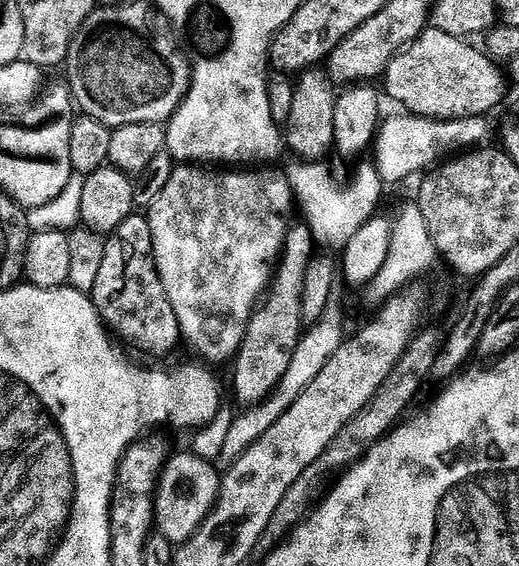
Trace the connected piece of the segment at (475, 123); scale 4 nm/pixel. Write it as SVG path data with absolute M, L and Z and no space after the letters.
M399 114L403 116L399 116L397 118L393 118L389 121L387 119L384 121L384 124L380 127L380 130L378 134L376 135L376 142L373 146L373 153L375 152L377 156L377 160L375 160L375 167L376 170L378 171L380 177L382 178L384 183L390 184L390 182L399 182L419 171L421 171L423 168L429 166L432 167L437 161L435 161L443 152L449 151L451 148L463 148L459 150L465 150L468 148L473 148L476 147L477 144L481 141L483 141L489 134L489 120L486 117L481 117L481 116L474 116L473 118L467 118L467 119L457 119L457 120L451 120L451 121L433 121L433 120L428 120L424 117L412 117L407 114Z

